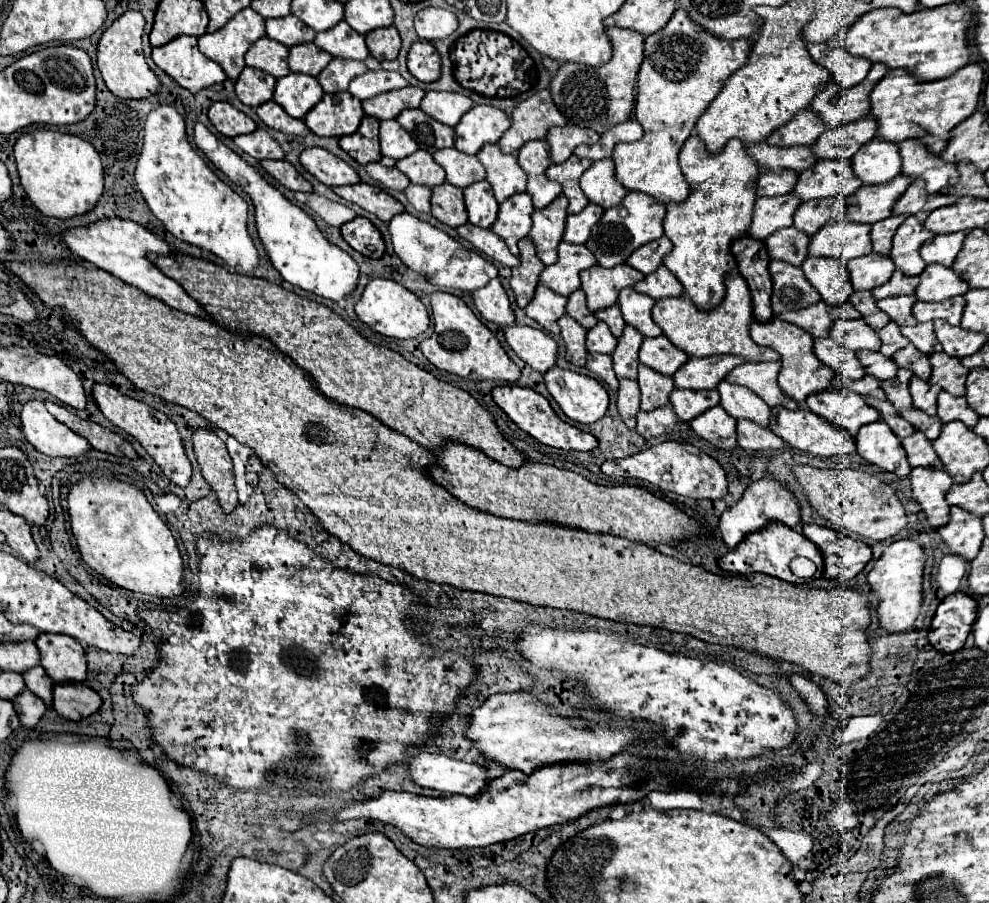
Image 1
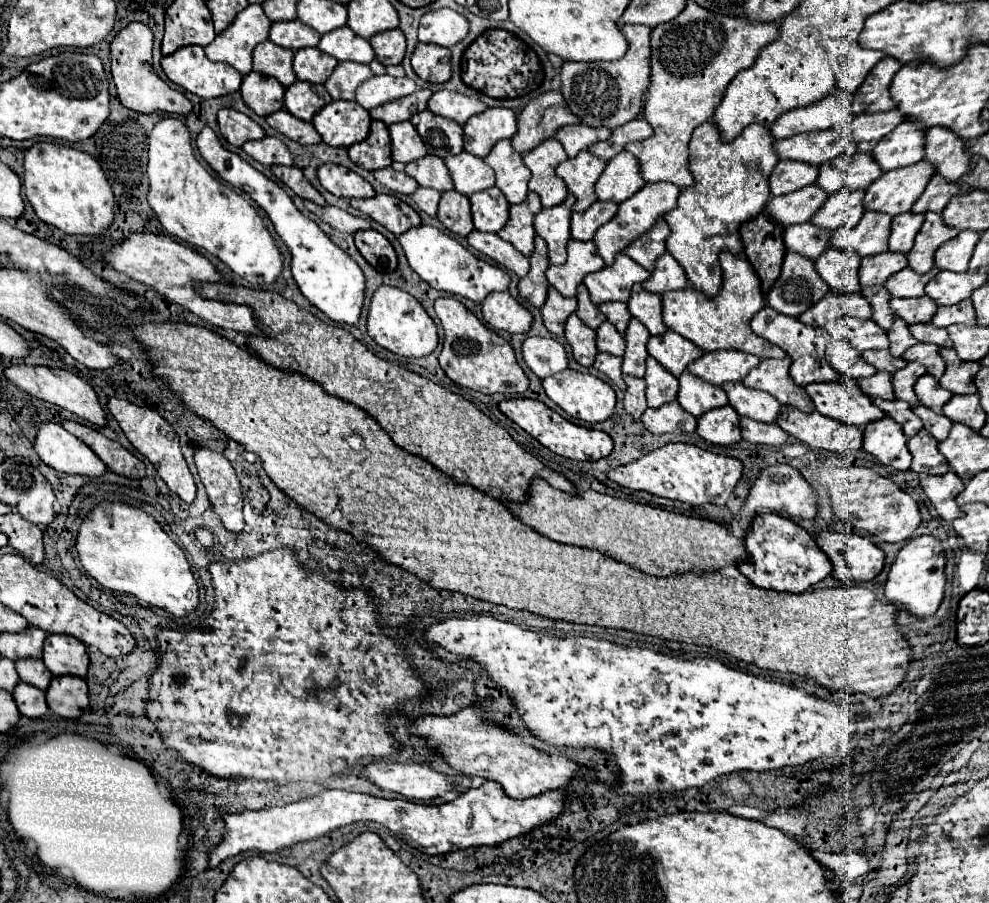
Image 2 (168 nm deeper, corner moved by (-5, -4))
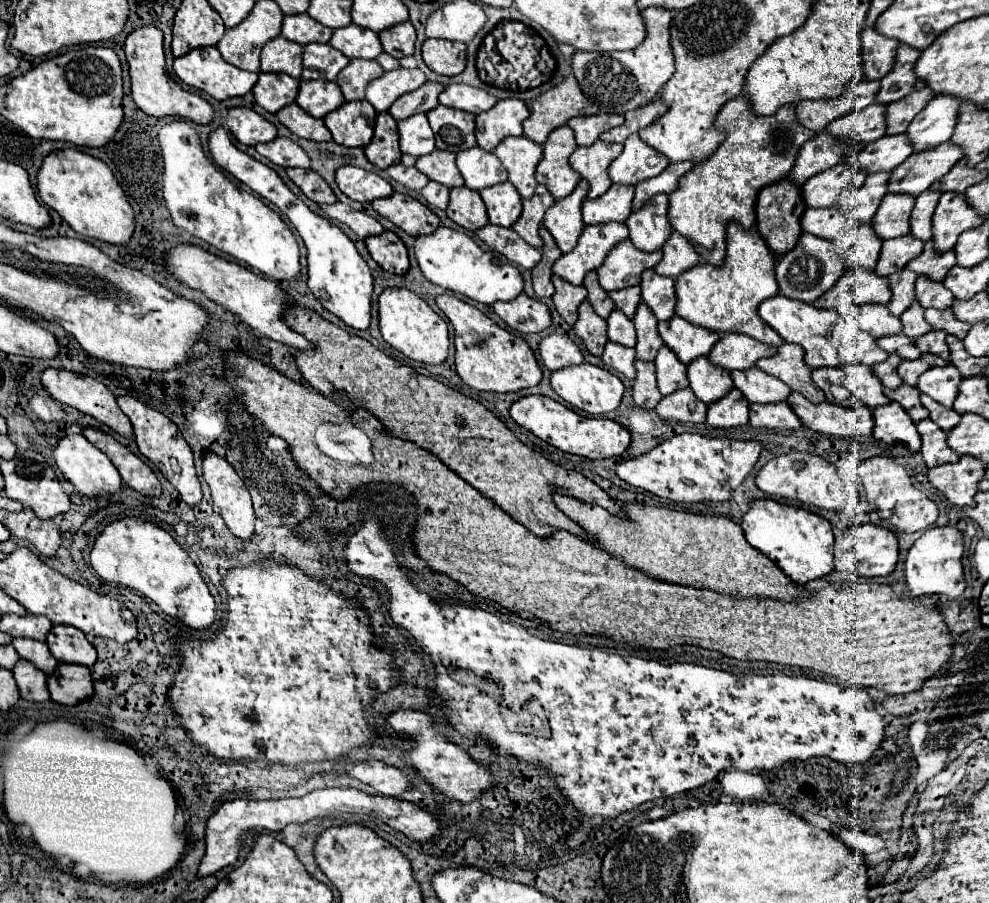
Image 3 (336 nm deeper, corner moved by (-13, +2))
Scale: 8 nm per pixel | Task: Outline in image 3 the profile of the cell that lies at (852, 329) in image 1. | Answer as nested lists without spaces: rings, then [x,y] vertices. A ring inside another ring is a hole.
[[[861,305],[857,311],[857,323],[865,333],[871,333],[871,337],[887,337],[901,333],[903,325],[897,317],[887,313],[887,307],[883,305]]]

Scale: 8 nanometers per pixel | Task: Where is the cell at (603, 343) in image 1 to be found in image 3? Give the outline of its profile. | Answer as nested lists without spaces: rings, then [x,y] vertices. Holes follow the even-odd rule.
[[[613,309],[613,313],[607,319],[607,335],[609,341],[625,345],[625,347],[635,347],[635,327],[633,321],[627,319],[619,309]]]

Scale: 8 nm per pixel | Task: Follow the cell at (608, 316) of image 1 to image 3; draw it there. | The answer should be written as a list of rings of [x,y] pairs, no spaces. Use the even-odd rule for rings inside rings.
[[[639,285],[629,287],[629,289],[621,289],[621,291],[611,291],[611,293],[609,293],[609,297],[611,297],[613,303],[615,303],[615,307],[621,309],[629,319],[633,319],[635,309],[637,309],[637,305],[641,303],[641,297],[639,297],[639,295],[641,295]]]

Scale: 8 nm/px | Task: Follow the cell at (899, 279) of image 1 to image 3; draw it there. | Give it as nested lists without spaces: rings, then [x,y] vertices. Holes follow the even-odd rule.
[[[927,241],[925,249],[919,257],[915,257],[913,261],[909,261],[907,269],[911,269],[913,273],[917,273],[919,277],[927,277],[931,281],[943,281],[943,277],[947,275],[947,271],[955,265],[955,253],[947,251],[947,253],[937,253],[933,249],[933,243]]]

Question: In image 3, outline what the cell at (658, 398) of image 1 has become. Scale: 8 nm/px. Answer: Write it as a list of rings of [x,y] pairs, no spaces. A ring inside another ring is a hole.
[[[663,345],[659,349],[659,353],[655,357],[655,367],[657,367],[657,387],[659,387],[661,395],[675,393],[689,385],[687,365],[683,365],[669,347]]]

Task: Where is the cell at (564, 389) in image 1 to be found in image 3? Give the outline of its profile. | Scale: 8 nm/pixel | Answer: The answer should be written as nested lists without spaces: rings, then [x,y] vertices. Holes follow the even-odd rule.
[[[581,363],[581,365],[565,367],[561,371],[551,373],[551,387],[567,403],[571,403],[573,407],[577,407],[585,413],[591,413],[591,415],[605,415],[605,413],[615,411],[623,397],[623,383],[619,381],[619,377],[601,367],[595,367],[591,363]]]

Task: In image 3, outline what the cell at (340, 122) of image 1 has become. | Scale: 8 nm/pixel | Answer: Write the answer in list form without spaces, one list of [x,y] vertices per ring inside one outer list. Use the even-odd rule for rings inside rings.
[[[347,101],[323,117],[333,141],[345,147],[365,147],[375,129],[375,109],[369,101]]]

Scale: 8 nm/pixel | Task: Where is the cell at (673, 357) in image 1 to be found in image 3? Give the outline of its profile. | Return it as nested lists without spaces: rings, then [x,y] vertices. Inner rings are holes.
[[[677,315],[671,321],[659,321],[659,335],[685,365],[689,365],[697,357],[709,355],[713,345],[719,341],[717,333],[691,325]]]

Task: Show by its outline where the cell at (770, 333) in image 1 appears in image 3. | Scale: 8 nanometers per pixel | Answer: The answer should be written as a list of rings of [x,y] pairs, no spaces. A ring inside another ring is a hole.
[[[783,295],[771,297],[767,301],[763,301],[759,305],[759,315],[761,319],[773,327],[787,343],[797,343],[805,349],[805,363],[811,369],[819,369],[819,367],[839,367],[839,359],[837,359],[837,337],[833,337],[833,327],[837,325],[839,315],[831,309],[817,309],[809,303],[803,301],[795,301],[795,299],[787,299]]]

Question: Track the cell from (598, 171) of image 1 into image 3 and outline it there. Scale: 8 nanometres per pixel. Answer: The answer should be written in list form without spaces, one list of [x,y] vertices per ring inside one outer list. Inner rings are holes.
[[[631,135],[625,141],[623,153],[609,165],[609,177],[619,185],[637,185],[643,179],[651,179],[665,171],[667,157],[657,153],[653,147],[643,145],[639,135]]]

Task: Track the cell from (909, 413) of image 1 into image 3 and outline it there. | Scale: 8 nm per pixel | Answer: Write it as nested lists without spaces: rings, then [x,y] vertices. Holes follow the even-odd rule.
[[[921,395],[921,403],[923,403],[923,407],[929,409],[931,419],[933,419],[945,433],[949,433],[949,431],[959,423],[959,419],[961,419],[961,415],[959,415],[957,411],[939,405],[937,401],[933,401],[933,399],[927,397],[927,395]]]

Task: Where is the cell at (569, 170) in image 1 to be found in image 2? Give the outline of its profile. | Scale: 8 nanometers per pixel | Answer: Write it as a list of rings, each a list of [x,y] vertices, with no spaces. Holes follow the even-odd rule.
[[[581,151],[575,159],[565,159],[557,167],[557,175],[565,181],[567,189],[577,197],[573,211],[585,211],[591,203],[597,201],[595,197],[595,181],[603,173],[607,161],[591,155],[589,151]]]

